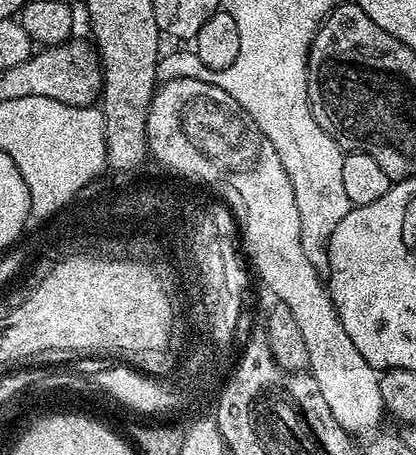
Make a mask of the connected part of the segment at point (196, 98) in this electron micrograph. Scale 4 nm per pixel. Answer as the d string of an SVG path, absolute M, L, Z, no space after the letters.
M177 75L163 81L155 89L145 128L148 136L147 151L151 159L156 159L156 164L161 169L183 173L192 176L192 179L212 184L214 194L235 216L247 263L252 268L256 267L261 282L276 295L275 299L290 306L290 314L294 314L298 330L302 330L302 338L306 342L307 371L314 382L318 382L318 390L322 390L322 398L326 398L330 414L334 414L338 426L342 426L350 434L375 433L379 429L376 427L379 426L380 419L386 416L380 376L377 369L372 368L370 362L362 358L362 354L358 354L354 342L350 342L350 334L346 334L346 326L342 326L338 310L328 293L327 283L312 265L310 258L306 258L306 250L302 248L302 218L298 216L298 202L294 202L294 186L290 186L290 178L278 158L278 152L270 138L266 138L262 130L258 130L250 114L246 114L246 110L242 110L242 106L238 106L238 102L234 102L234 98L226 94L226 90L206 82L203 78L192 76Z

